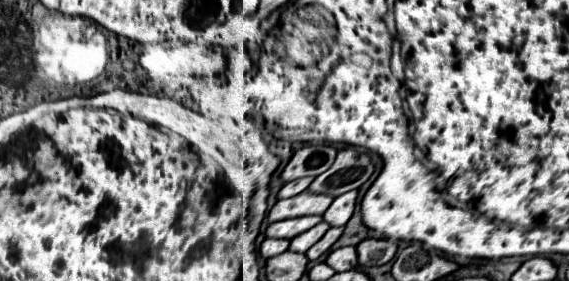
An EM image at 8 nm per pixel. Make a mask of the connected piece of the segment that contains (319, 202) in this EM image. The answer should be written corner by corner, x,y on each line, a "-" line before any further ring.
303,191
301,195
277,201
275,207
269,211
267,219
269,219
269,223
275,223
275,221
283,221
283,219
293,219
293,217
323,215
331,203
333,203
333,199
327,195

